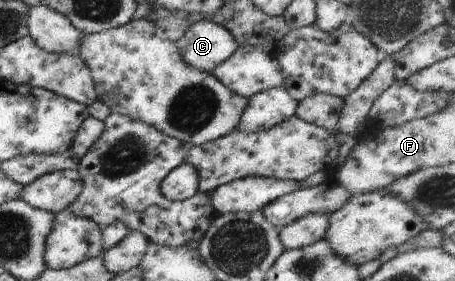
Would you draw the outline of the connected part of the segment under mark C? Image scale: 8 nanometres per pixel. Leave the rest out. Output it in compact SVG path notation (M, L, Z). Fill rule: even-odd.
M196 21L175 42L180 58L192 68L210 73L238 46L232 35L212 21Z

